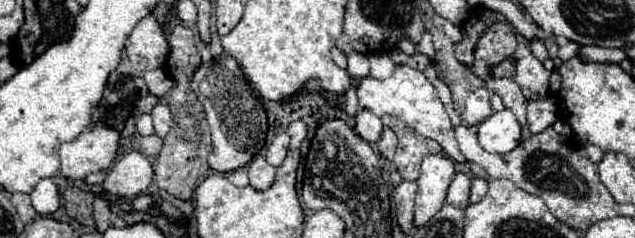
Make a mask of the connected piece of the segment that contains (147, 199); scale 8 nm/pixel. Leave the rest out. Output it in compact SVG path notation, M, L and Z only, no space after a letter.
M139 193L139 197L133 197L133 199L131 199L131 205L133 205L137 211L147 211L147 209L151 209L155 203L153 203L153 197L151 197L151 195Z

